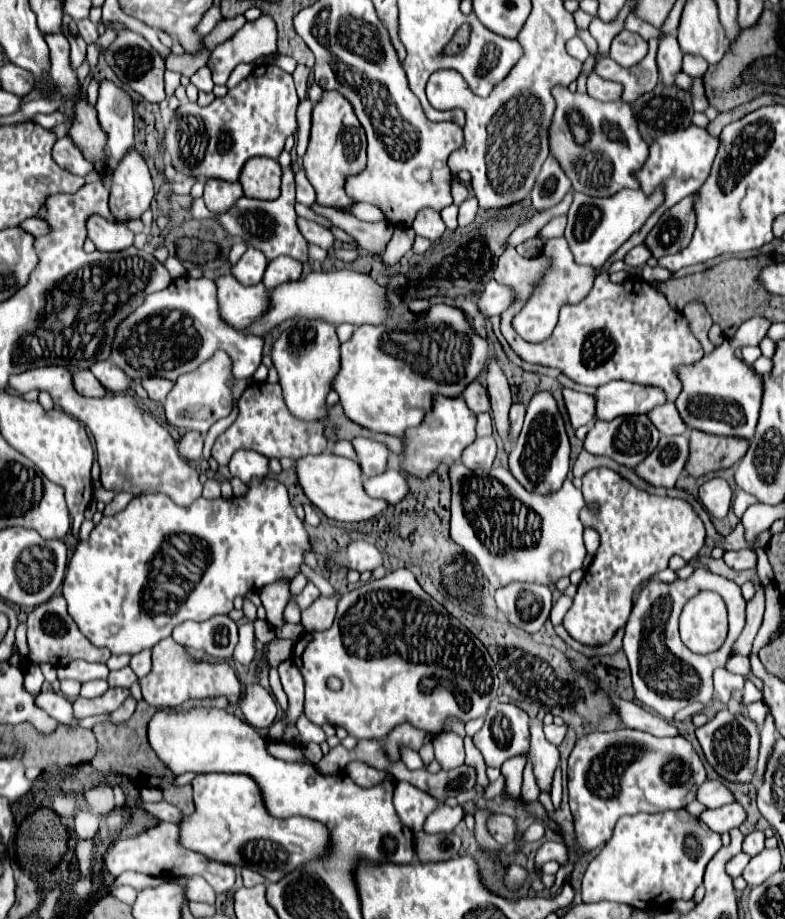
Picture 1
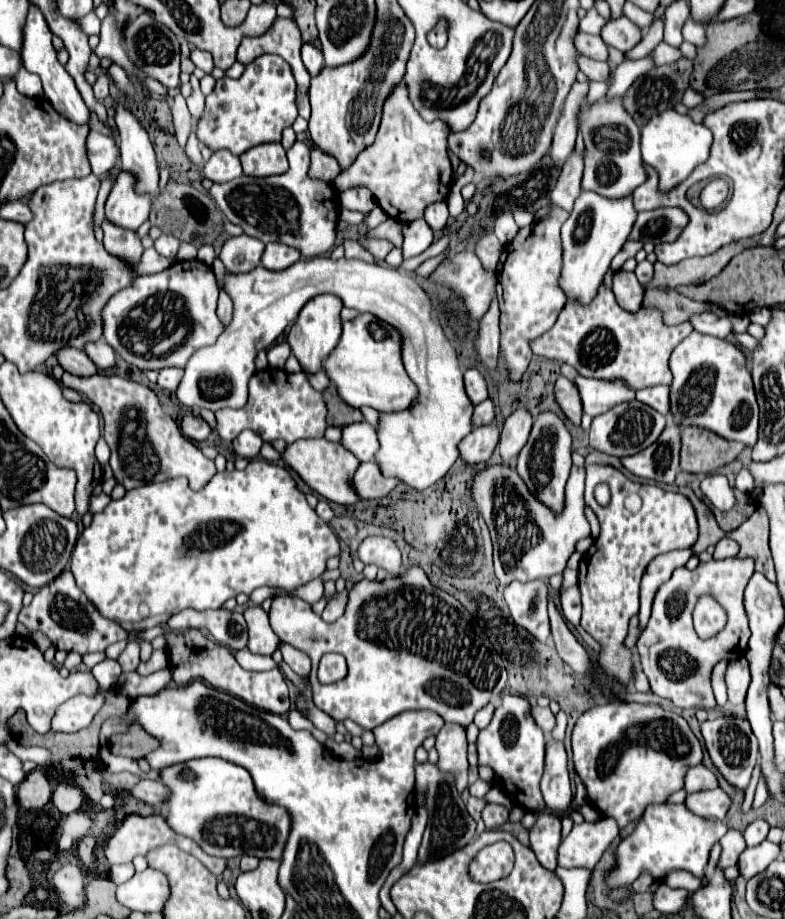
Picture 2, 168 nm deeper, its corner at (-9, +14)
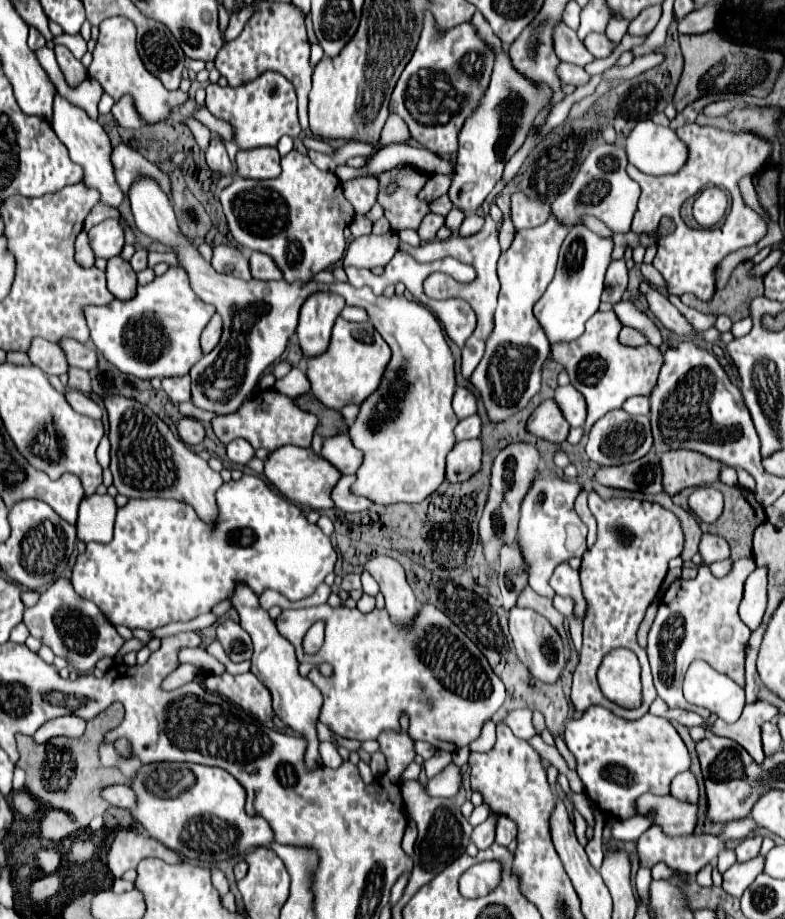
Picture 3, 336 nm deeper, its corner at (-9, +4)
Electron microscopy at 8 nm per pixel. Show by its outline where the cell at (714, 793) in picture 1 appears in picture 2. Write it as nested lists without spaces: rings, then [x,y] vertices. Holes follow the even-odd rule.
[[[702,763],[700,765],[694,765],[686,771],[686,777],[684,777],[684,789],[688,793],[694,793],[694,791],[704,791],[704,789],[716,789],[718,787],[718,781],[716,781],[716,775],[706,769]]]

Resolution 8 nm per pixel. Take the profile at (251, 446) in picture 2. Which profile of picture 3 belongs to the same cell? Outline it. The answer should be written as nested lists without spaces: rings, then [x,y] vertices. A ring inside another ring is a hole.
[[[234,439],[234,443],[226,445],[228,459],[238,465],[246,465],[254,457],[254,447],[246,439]]]

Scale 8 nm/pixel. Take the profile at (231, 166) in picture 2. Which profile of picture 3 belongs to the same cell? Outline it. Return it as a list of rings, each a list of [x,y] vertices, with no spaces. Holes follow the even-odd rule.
[[[220,139],[210,141],[210,147],[206,149],[206,163],[212,171],[216,171],[220,175],[232,173],[232,161],[228,159],[228,153],[226,153],[224,145],[220,143]]]

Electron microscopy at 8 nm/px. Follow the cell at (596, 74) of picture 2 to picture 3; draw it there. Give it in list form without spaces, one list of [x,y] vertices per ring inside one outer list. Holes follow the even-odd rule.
[[[560,63],[558,77],[562,79],[562,83],[574,85],[574,87],[586,85],[590,81],[590,75],[584,71],[584,67],[578,67],[578,65],[572,65],[572,63]]]

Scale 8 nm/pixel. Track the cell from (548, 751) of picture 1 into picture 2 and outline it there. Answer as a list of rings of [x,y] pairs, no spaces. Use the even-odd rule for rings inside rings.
[[[548,739],[546,743],[546,769],[542,777],[542,795],[546,807],[556,815],[562,817],[570,809],[572,789],[570,789],[570,775],[566,767],[566,751],[562,743]]]

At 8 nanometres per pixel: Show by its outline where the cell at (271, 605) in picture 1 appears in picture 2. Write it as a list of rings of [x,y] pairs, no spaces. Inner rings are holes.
[[[410,567],[404,575],[400,577],[388,577],[386,581],[368,581],[368,579],[362,579],[360,583],[354,585],[354,589],[350,591],[350,601],[348,601],[348,607],[346,607],[346,613],[334,621],[334,623],[326,623],[320,615],[316,615],[312,611],[312,605],[302,601],[302,599],[294,599],[294,597],[276,597],[272,601],[272,607],[270,607],[270,625],[274,629],[274,633],[288,645],[304,651],[310,659],[312,659],[312,671],[310,671],[310,683],[312,683],[312,689],[314,689],[314,703],[316,707],[320,707],[324,713],[328,713],[332,719],[336,721],[344,721],[344,719],[352,719],[354,723],[358,723],[360,727],[372,731],[374,727],[382,725],[384,721],[392,719],[394,715],[400,715],[404,711],[420,711],[420,709],[426,709],[426,711],[434,711],[438,713],[446,723],[458,723],[462,727],[468,727],[476,715],[476,711],[480,711],[494,695],[500,695],[506,687],[506,681],[508,681],[508,675],[506,675],[506,669],[504,669],[504,661],[500,659],[500,655],[496,653],[496,649],[492,647],[492,643],[488,641],[488,637],[484,635],[484,631],[478,627],[478,623],[474,621],[474,617],[454,599],[450,597],[448,593],[444,593],[442,589],[436,589],[426,573],[420,569],[420,567]],[[324,653],[340,653],[346,657],[346,663],[348,663],[348,675],[336,683],[330,683],[330,685],[322,685],[316,677],[316,669],[318,669],[318,661]]]

